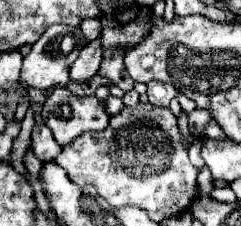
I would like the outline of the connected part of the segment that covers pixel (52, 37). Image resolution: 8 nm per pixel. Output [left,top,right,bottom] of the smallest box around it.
[18,24,86,90]

